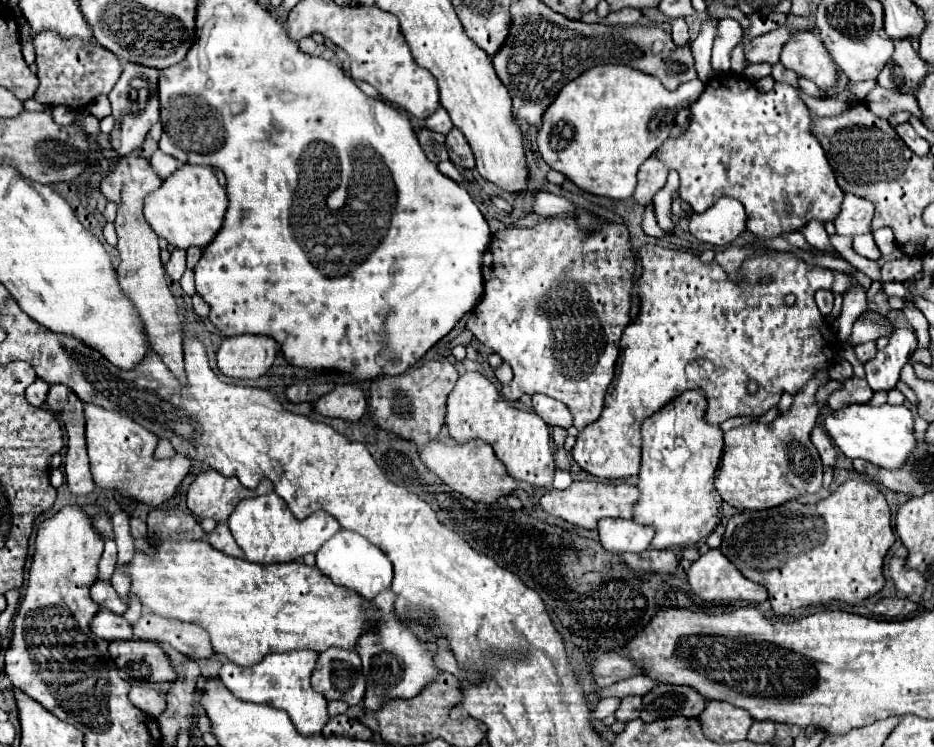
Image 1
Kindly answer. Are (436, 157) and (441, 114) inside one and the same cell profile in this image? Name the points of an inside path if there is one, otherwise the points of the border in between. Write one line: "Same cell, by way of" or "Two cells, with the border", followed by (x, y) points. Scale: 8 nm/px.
Two cells, with the border (424, 128), (428, 129), (429, 131), (434, 131), (435, 133), (442, 133), (446, 136)

